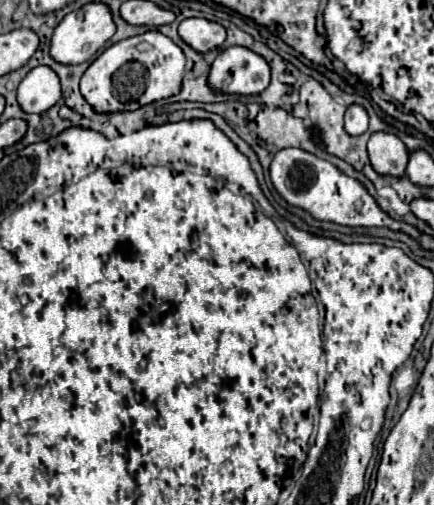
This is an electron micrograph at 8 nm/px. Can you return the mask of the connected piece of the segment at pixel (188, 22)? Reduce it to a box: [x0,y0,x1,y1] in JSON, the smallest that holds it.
[178,18,226,52]

